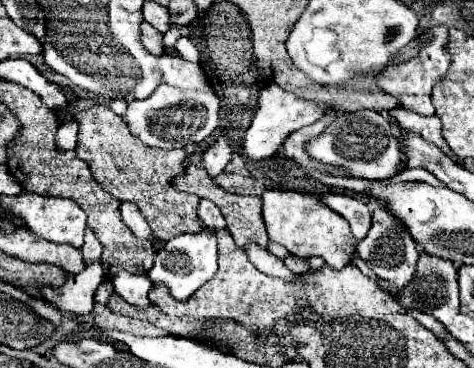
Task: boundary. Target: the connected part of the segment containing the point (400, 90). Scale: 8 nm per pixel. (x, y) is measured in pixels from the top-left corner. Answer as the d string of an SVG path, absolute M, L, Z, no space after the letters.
M433 27L431 32L425 36L425 42L421 46L421 54L409 62L389 66L389 70L385 70L385 74L381 74L379 86L385 88L385 92L389 92L391 96L399 98L403 108L413 110L423 116L431 116L431 114L435 114L433 104L431 104L431 86L437 84L447 74L449 62L451 62L451 58L447 52L447 28Z

